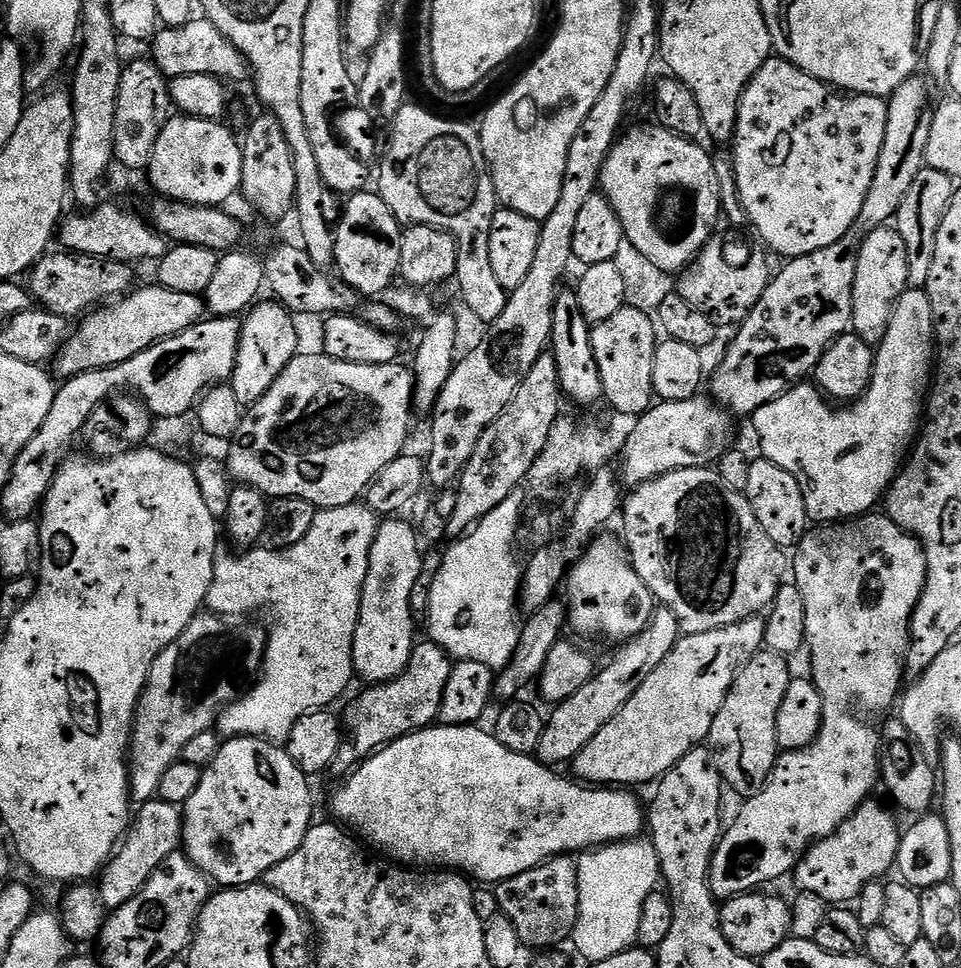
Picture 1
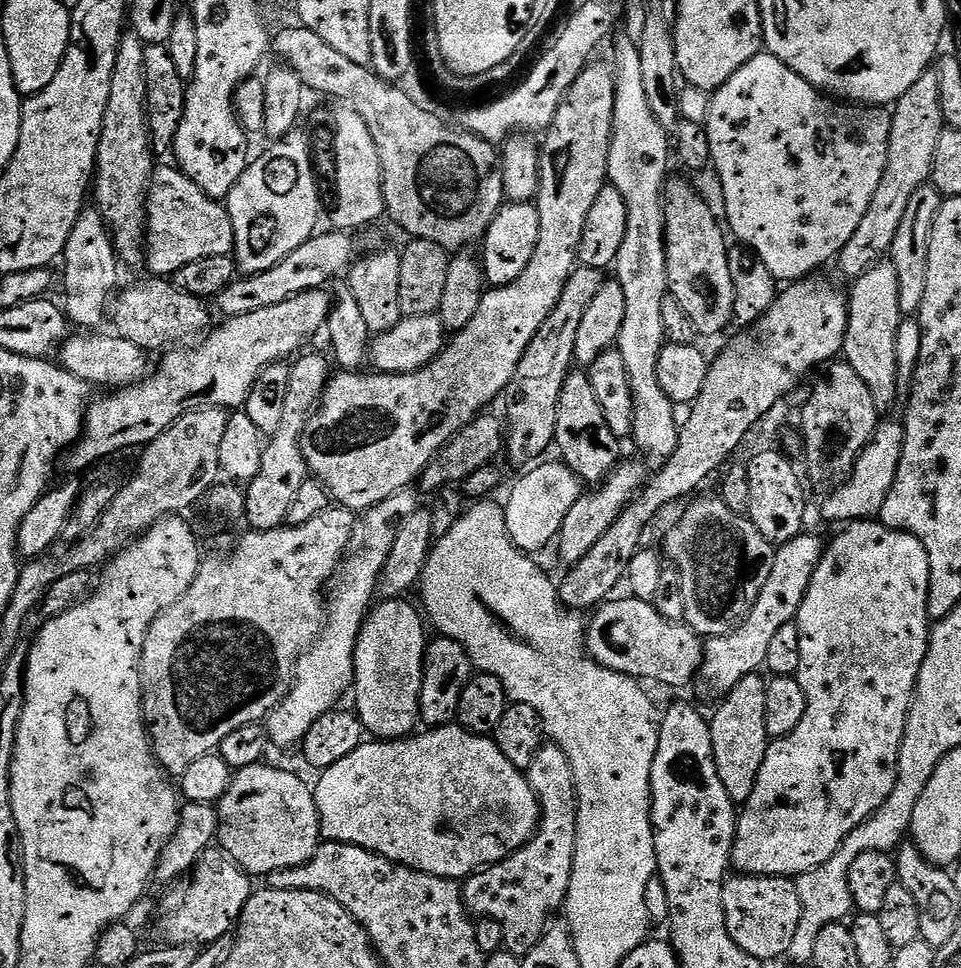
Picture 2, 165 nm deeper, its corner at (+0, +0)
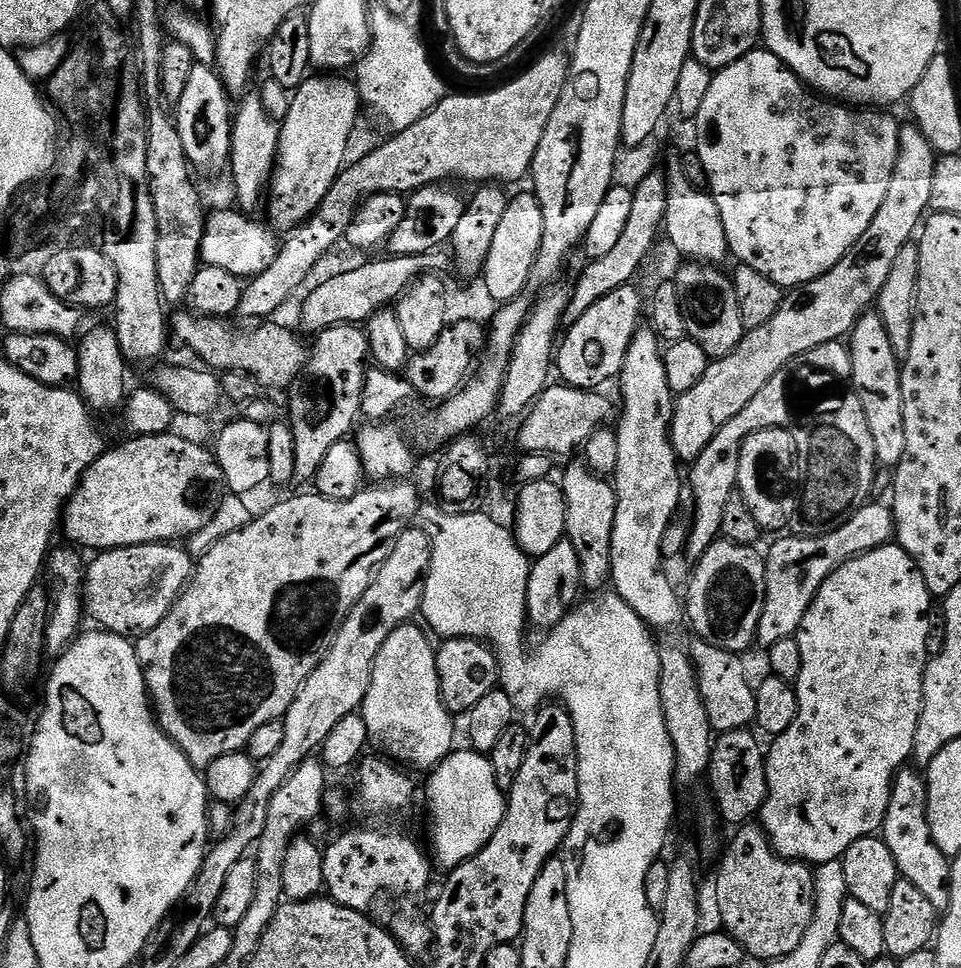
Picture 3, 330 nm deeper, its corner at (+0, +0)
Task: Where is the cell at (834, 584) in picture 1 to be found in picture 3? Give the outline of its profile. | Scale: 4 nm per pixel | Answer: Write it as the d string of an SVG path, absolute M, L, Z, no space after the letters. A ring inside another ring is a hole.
M895 542L883 544L880 548L870 550L861 556L848 560L818 590L810 610L806 610L806 618L802 618L802 626L797 630L794 639L798 642L798 650L802 650L802 670L794 682L798 698L798 718L780 736L771 741L766 752L766 774L768 775L768 796L764 800L758 817L773 850L784 860L798 860L809 866L819 866L831 860L840 860L858 842L867 836L877 835L883 829L886 810L890 806L892 779L897 772L912 760L914 734L918 730L918 722L924 705L924 672L928 668L930 651L928 652L928 635L932 632L932 620L928 615L932 612L934 598L928 593L926 582L918 570L918 566Z

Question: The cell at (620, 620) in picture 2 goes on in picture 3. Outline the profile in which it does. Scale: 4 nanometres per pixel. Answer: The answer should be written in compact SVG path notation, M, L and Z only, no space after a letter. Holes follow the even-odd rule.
M696 638L693 639L693 644L690 644L690 653L692 655L692 662L696 666L696 677L700 680L700 689L702 690L702 698L706 702L706 714L710 718L710 726L712 727L713 733L719 734L722 732L732 732L735 728L748 728L749 725L753 723L756 719L756 690L753 684L753 681L748 681L748 672L744 669L744 664L739 655L734 652L727 652L726 650L722 650L718 646L714 646L713 644L708 644L704 640Z

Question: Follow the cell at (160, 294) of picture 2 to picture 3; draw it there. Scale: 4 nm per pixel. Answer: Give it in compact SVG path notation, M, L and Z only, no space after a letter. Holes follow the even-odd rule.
M176 310L170 316L170 340L173 345L185 348L188 352L200 356L199 363L205 369L215 370L217 373L226 372L248 372L265 389L284 388L295 385L299 381L310 355L309 345L303 344L288 328L283 328L276 322L260 322L255 326L244 326L248 328L235 328L233 321L218 316L201 316L191 310Z

